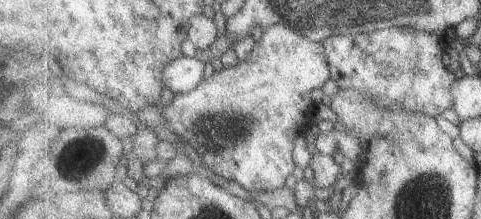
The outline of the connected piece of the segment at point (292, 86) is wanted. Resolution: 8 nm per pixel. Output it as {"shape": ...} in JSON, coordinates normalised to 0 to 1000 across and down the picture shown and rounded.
{"shape":[[[576,105],[547,137],[547,155],[538,192],[532,196],[526,237],[509,269],[476,311],[462,311],[459,324],[447,329],[439,356],[422,361],[397,420],[391,425],[362,425],[358,470],[351,484],[339,484],[333,470],[322,475],[324,489],[337,493],[337,525],[349,557],[351,584],[360,584],[360,603],[368,612],[378,639],[387,644],[424,731],[424,740],[439,767],[445,795],[468,813],[468,822],[482,822],[493,831],[507,863],[514,863],[522,886],[541,890],[553,868],[572,868],[574,858],[588,858],[597,813],[609,795],[613,776],[611,735],[611,667],[617,648],[624,603],[636,603],[638,580],[651,557],[651,498],[655,466],[647,457],[647,420],[655,402],[672,402],[672,384],[684,365],[686,297],[680,265],[676,215],[672,196],[642,183],[634,160],[617,146],[613,132],[601,128],[588,105]]]}

